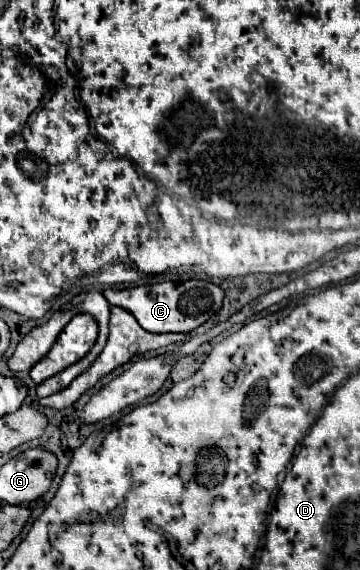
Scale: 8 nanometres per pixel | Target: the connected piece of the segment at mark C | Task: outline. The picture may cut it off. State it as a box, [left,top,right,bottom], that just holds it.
[103,280,223,334]

